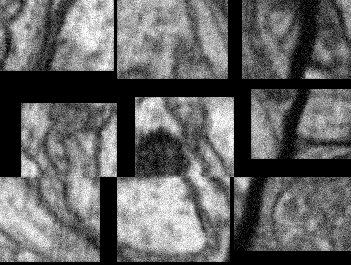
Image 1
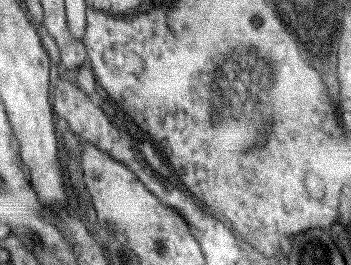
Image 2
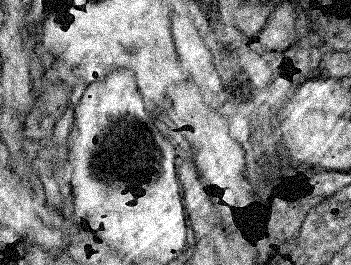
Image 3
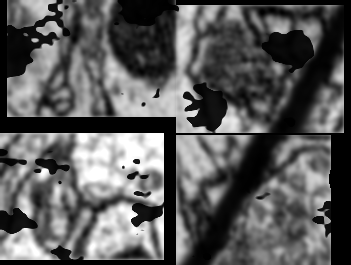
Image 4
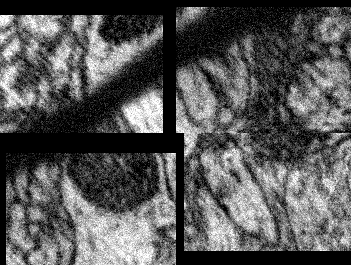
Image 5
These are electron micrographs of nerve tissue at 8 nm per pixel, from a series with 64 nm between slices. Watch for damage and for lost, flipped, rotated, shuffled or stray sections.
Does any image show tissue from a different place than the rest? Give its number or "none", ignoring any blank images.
2

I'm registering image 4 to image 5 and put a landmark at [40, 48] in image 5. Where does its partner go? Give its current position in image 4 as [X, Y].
[38, 146]

